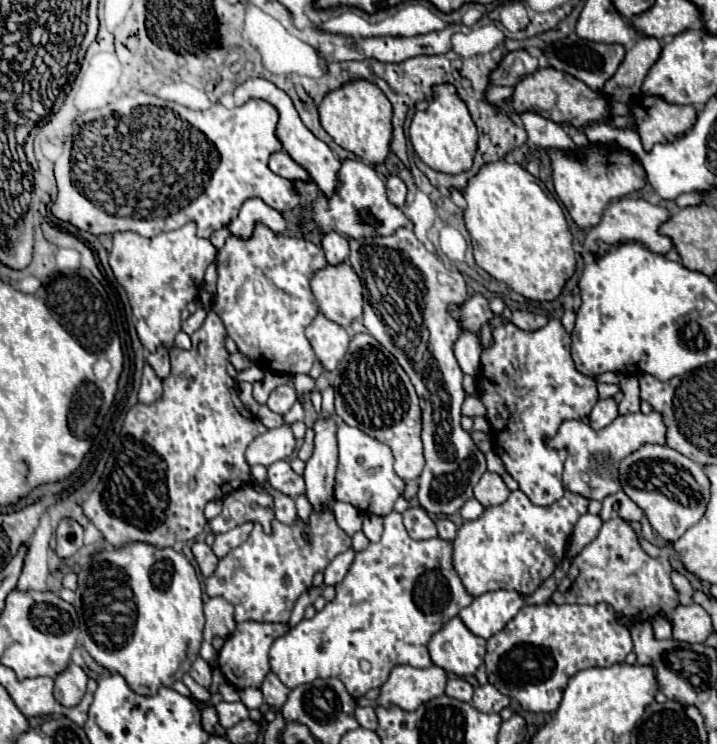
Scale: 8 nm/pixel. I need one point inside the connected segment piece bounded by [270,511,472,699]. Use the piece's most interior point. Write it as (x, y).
(399, 592)

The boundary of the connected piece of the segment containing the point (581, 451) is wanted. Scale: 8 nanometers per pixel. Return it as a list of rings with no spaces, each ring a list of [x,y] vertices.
[[[652,411],[648,415],[634,413],[634,415],[622,415],[614,419],[608,427],[594,431],[590,425],[582,421],[564,421],[556,433],[556,437],[548,439],[548,445],[554,449],[568,449],[568,459],[564,463],[564,487],[572,493],[598,499],[602,501],[610,493],[620,491],[618,483],[618,463],[634,453],[634,449],[646,445],[646,443],[666,443],[666,425],[662,419],[662,413]]]

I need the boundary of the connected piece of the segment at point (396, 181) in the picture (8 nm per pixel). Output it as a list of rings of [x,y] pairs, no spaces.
[[[390,175],[388,181],[386,181],[386,189],[388,189],[388,199],[394,205],[402,207],[404,201],[406,201],[406,185],[404,185],[404,181],[398,175]]]

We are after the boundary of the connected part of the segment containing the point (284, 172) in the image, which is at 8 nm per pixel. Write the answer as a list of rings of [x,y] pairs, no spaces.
[[[286,151],[274,153],[274,157],[270,157],[270,169],[280,177],[286,177],[292,181],[304,181],[304,183],[312,181],[312,175],[300,163],[296,163]]]

